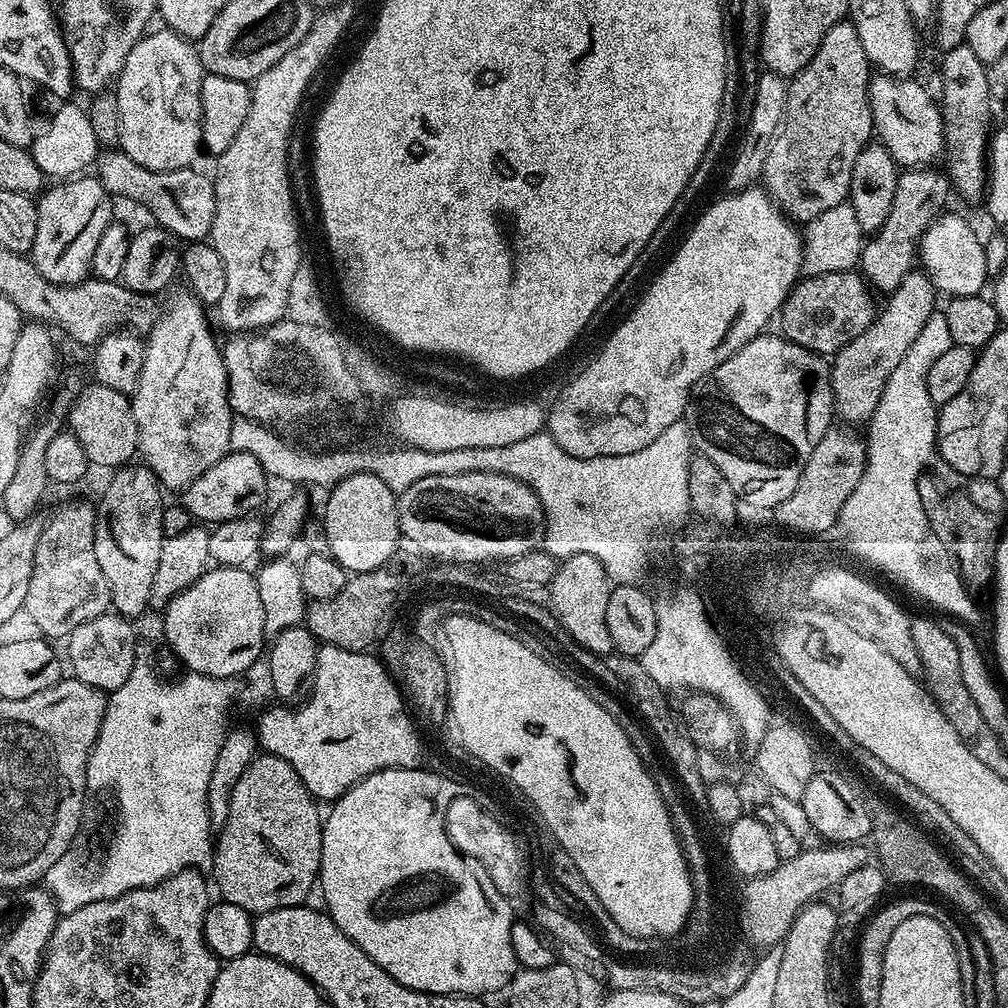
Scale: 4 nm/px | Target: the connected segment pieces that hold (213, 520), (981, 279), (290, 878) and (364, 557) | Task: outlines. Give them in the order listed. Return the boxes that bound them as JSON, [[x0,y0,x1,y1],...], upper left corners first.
[[182,451,270,526],[918,214,990,297],[210,754,322,914],[322,474,402,574]]

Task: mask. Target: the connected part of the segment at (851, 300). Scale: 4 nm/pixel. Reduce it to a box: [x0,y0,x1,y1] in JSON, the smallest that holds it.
[778,270,878,358]

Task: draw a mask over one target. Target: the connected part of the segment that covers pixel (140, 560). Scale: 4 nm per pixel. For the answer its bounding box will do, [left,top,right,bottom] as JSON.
[94,462,166,618]

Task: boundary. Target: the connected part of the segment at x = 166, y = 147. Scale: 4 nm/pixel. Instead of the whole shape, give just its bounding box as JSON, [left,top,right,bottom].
[114,31,204,172]

